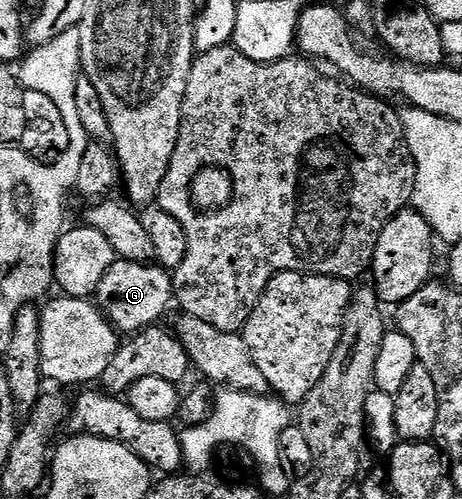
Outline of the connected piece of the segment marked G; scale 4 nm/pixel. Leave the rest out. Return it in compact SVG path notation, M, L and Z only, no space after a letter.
M118 260L108 269L106 276L102 276L94 302L109 326L121 335L131 336L157 325L161 321L159 318L167 312L168 305L173 305L172 274L155 264Z

